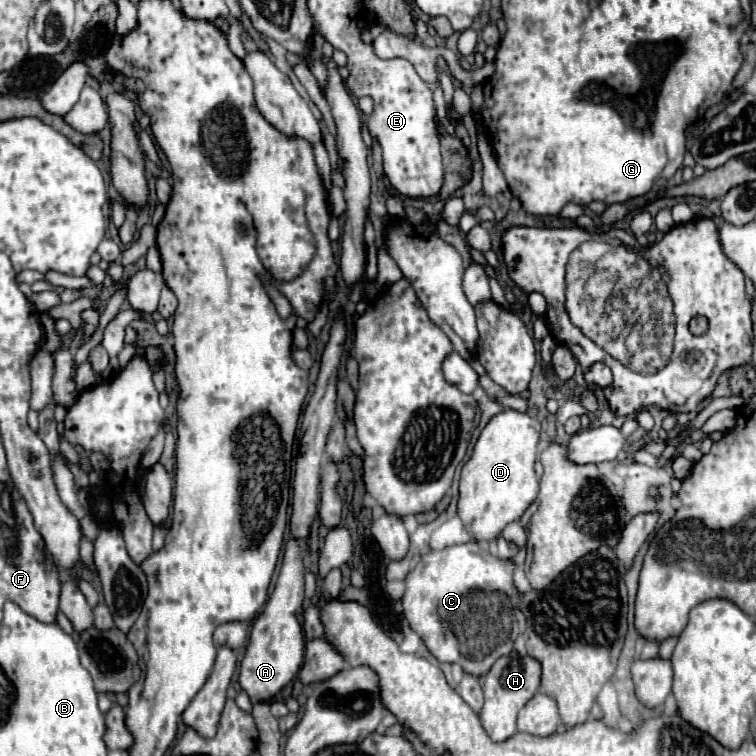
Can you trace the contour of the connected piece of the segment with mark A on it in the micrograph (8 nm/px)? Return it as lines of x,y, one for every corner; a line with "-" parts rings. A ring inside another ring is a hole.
289,538
285,546
285,556
283,556
283,566
275,584
273,594
269,596
265,610
259,614
259,618
253,624
251,636
249,636
249,646
245,650
245,658
241,662
241,674
239,682
241,688
249,694
251,702
263,702
271,696
275,696
285,684
289,684
301,664
303,664
303,654
305,654
305,640
301,626
297,622
297,608
303,604
303,546
305,542
299,538

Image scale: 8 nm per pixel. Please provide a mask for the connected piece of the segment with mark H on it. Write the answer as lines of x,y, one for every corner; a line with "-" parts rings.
513,652
511,656
503,656
493,664
489,674
485,676
485,684
483,684
485,704
479,712
481,726
493,742
503,742
517,732
517,712
539,690
539,680
541,680
539,662
529,656
519,656

